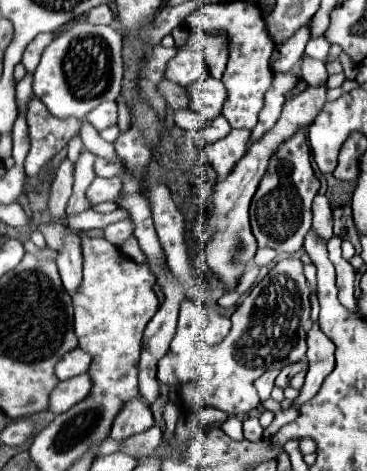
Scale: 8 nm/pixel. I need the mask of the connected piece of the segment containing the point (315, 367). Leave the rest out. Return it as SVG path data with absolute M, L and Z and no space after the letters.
M313 323L307 331L307 359L309 359L309 371L305 375L305 385L301 387L301 393L295 401L295 407L301 407L305 401L317 395L321 389L323 379L333 371L335 367L335 345L333 341L319 329L319 323Z

